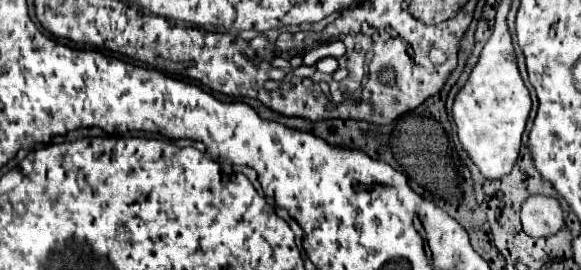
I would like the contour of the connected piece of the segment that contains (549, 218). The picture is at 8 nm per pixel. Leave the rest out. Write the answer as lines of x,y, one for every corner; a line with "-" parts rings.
536,196
522,208
522,228
530,236
556,234
564,224
562,208
554,198

